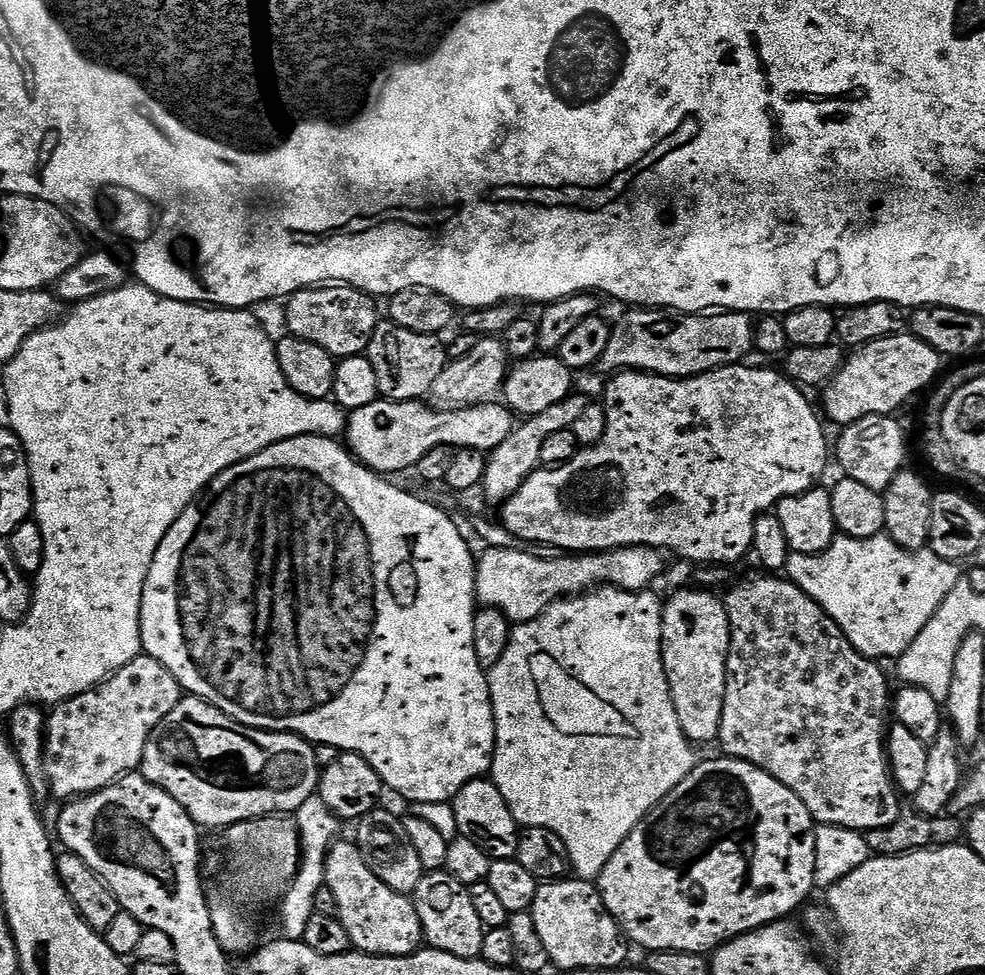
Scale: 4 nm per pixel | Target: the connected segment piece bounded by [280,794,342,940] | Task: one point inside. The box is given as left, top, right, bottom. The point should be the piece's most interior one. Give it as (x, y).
(319, 828)

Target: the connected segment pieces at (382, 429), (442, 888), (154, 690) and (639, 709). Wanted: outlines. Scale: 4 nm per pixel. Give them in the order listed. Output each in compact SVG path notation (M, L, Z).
M423 399L385 400L351 409L346 420L347 447L367 468L381 474L415 469L416 463L434 446L450 444L453 448L477 448L489 453L497 448L514 427L514 416L503 403L471 404L468 408L441 410Z
M447 870L439 872L425 872L424 877L418 882L414 893L414 903L418 910L418 918L422 922L424 939L427 947L437 948L446 954L454 954L454 958L477 958L482 950L482 938L486 931L482 918L474 910L474 901L468 893L469 885L458 882Z
M141 654L112 673L99 687L55 705L47 713L44 729L44 775L48 777L51 795L56 795L60 802L75 800L78 796L88 796L110 786L122 776L135 773L142 762L150 734L158 722L178 706L180 699L182 689L174 674L170 674L170 670L154 657Z
M601 586L571 598L561 598L542 614L538 614L538 618L513 627L506 654L502 654L502 658L498 658L496 665L487 673L496 723L496 749L492 755L490 779L498 786L502 798L506 798L506 806L510 806L510 814L514 814L517 824L525 828L554 830L554 834L558 834L562 842L566 842L571 867L582 880L595 881L599 877L606 862L610 862L610 858L618 850L618 846L622 846L634 826L638 826L644 815L654 806L658 806L658 802L662 802L662 798L666 798L666 794L670 794L670 790L674 790L674 786L678 786L678 782L682 782L686 774L693 772L698 763L697 749L682 730L678 710L674 710L662 662L661 611L661 597L656 597L652 590L626 592L622 588Z

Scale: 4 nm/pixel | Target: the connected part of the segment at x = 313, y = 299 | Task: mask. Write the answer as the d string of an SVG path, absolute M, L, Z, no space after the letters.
M347 286L302 288L287 297L286 304L288 309L284 312L284 320L291 335L314 342L314 346L322 346L322 350L337 358L367 353L368 343L378 323L377 301L367 292Z

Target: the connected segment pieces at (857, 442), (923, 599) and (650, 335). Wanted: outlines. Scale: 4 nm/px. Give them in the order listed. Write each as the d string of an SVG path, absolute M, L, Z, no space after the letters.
M895 415L867 416L858 418L853 424L843 425L840 441L834 444L834 460L840 463L845 477L854 482L862 482L862 486L870 486L870 490L883 494L894 476L905 467L906 457L900 453L900 443L906 439L902 425L896 421Z
M840 534L829 548L816 554L792 552L786 576L834 618L844 637L862 655L898 658L922 634L946 594L954 590L956 568L953 561L930 550L908 551L887 534L861 540Z
M633 307L620 321L612 324L612 337L602 354L599 371L615 374L625 370L651 372L654 376L697 376L712 372L715 368L725 368L728 364L747 361L748 351L754 348L754 320L747 312L716 310L711 314L689 314L673 312L667 308Z

